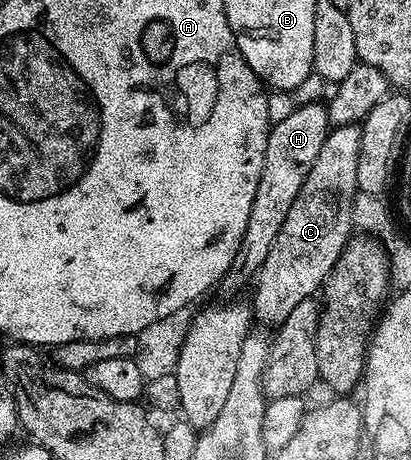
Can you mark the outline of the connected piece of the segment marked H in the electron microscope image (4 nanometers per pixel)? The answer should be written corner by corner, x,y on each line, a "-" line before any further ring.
323,103
296,104
291,115
281,123
272,124
265,147
265,167
261,167
261,183
257,183
253,211
249,211
249,223
245,223
243,245
222,279
222,288
235,293
247,280
250,282
258,274
259,268
265,263
265,255
269,255
269,247
273,247
273,239
277,239
277,231
281,231
281,223
285,223
285,215
289,215
289,207
293,207
293,199
297,199
297,191
301,191
313,162
321,152
321,143
325,143
328,132
327,107

